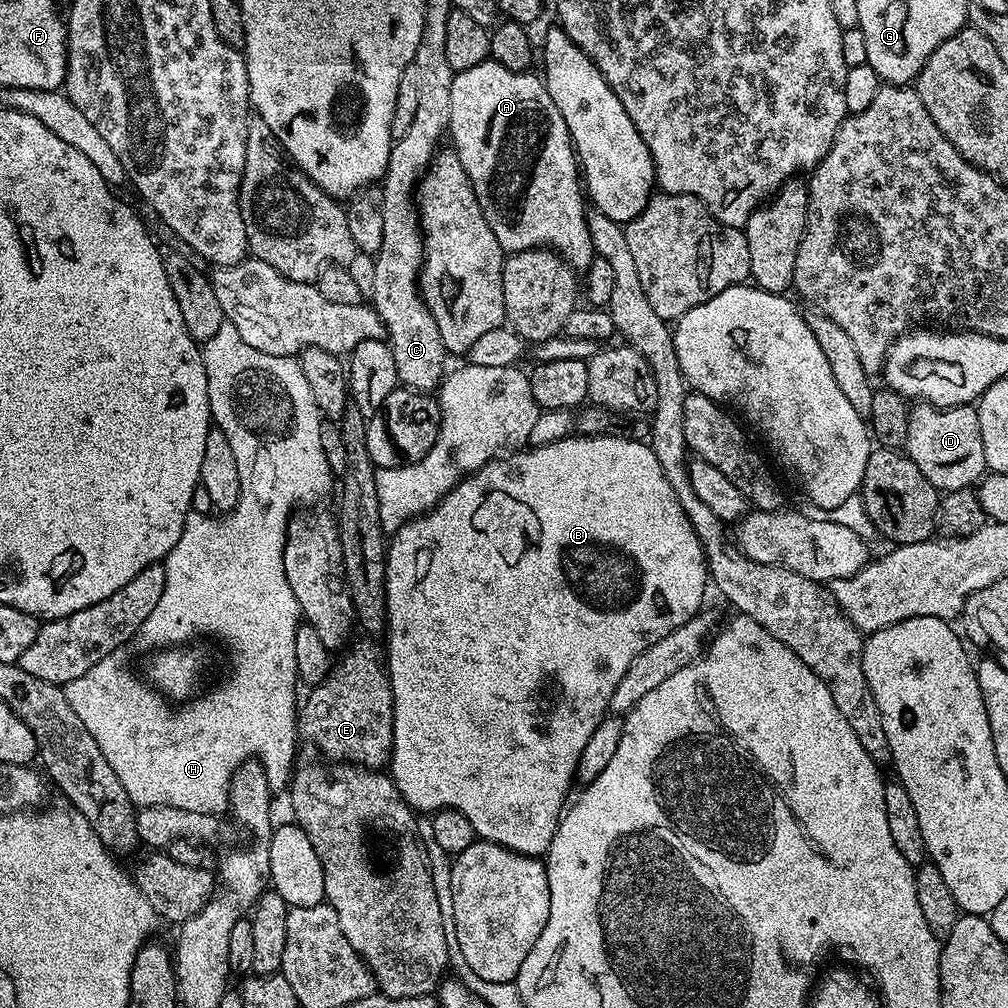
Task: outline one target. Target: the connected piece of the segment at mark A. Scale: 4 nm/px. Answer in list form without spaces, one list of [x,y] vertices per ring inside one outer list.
[[[491,58],[478,66],[470,66],[470,70],[455,73],[450,90],[450,140],[456,143],[454,151],[478,198],[478,206],[505,253],[528,252],[532,248],[555,250],[565,264],[576,270],[587,270],[592,265],[594,249],[576,149],[543,79],[532,75],[531,71],[506,70],[506,66]]]

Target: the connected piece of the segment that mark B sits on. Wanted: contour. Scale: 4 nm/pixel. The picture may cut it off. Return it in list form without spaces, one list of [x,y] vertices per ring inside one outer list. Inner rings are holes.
[[[577,435],[575,438],[559,440],[553,444],[538,444],[529,447],[529,452],[516,450],[505,455],[499,460],[492,461],[484,468],[479,468],[471,476],[464,477],[460,483],[455,484],[450,491],[438,501],[431,512],[424,513],[414,520],[409,520],[395,535],[391,537],[386,548],[386,563],[384,566],[384,581],[386,582],[386,594],[388,595],[388,623],[386,625],[386,637],[388,636],[388,664],[386,663],[386,676],[392,689],[392,713],[394,714],[394,742],[392,743],[392,758],[390,761],[390,775],[396,784],[396,789],[402,794],[408,807],[417,813],[431,814],[442,808],[453,808],[466,818],[470,818],[470,826],[481,840],[489,840],[509,848],[515,852],[521,852],[524,856],[543,857],[548,851],[550,842],[556,833],[556,826],[560,823],[562,813],[565,811],[564,799],[568,791],[574,788],[576,779],[576,767],[578,758],[582,758],[582,750],[586,742],[590,742],[590,734],[600,725],[602,717],[609,711],[611,695],[615,687],[621,682],[630,664],[652,643],[665,638],[671,631],[677,630],[695,614],[701,611],[700,603],[704,600],[704,587],[709,587],[710,577],[704,554],[704,548],[696,537],[694,526],[689,522],[688,515],[682,510],[654,450],[643,440],[623,440],[622,438],[610,438],[609,436],[585,436]]]

